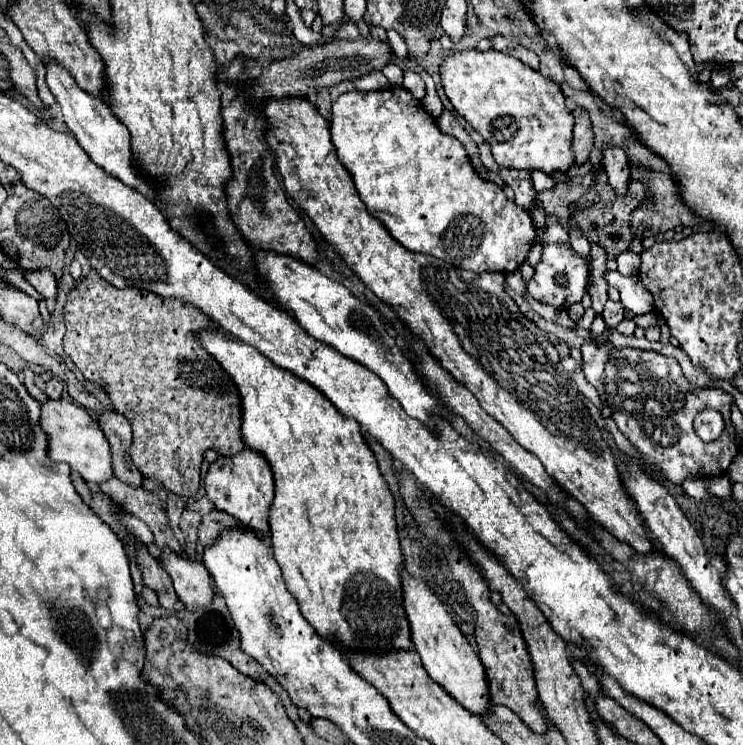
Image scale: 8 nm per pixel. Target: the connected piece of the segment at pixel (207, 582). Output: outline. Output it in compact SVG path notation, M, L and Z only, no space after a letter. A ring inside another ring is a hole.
M165 547L161 551L161 565L171 575L175 591L189 611L213 603L215 593L211 587L211 575L201 561L185 559Z

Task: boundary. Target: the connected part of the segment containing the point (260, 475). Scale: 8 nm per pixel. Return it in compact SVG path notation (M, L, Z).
M243 449L241 453L231 457L221 455L215 463L211 463L205 475L207 497L213 501L213 505L259 533L269 533L267 515L273 499L273 487L273 475L265 457L251 449Z

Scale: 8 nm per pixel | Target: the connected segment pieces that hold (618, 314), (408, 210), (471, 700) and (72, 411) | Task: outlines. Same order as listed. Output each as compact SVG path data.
M607 301L605 307L603 307L601 317L605 319L605 325L607 327L617 327L617 323L621 323L625 319L623 305L621 303L615 303L615 301Z
M389 87L369 93L347 91L331 109L331 143L339 161L353 175L355 187L369 207L369 213L383 223L389 235L413 253L433 255L459 269L475 273L517 271L537 239L533 221L525 209L509 201L503 189L481 179L469 163L465 147L451 135L439 131L433 117L403 87Z
M403 573L401 579L403 579L403 605L411 627L411 641L423 661L425 671L465 709L469 709L475 715L485 715L489 693L487 693L485 669L477 653L473 651L465 635L459 631L459 627L453 623L451 615L445 611L439 597L427 587L423 579L407 573Z
M47 399L41 403L41 429L45 429L45 435L49 435L47 453L51 461L69 463L71 469L77 471L87 483L103 483L113 477L109 443L105 441L99 423L87 413L87 409L65 399Z

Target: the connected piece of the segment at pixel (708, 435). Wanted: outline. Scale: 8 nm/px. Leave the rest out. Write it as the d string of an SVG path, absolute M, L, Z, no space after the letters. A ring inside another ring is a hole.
M708 408L696 415L693 427L695 433L697 433L703 441L715 441L715 439L719 439L721 433L725 431L725 423L723 423L722 415Z

